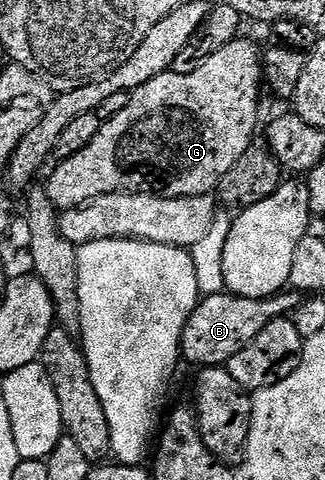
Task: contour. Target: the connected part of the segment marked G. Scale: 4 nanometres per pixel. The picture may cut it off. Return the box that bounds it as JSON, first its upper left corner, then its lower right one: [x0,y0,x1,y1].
[45,38,264,210]

